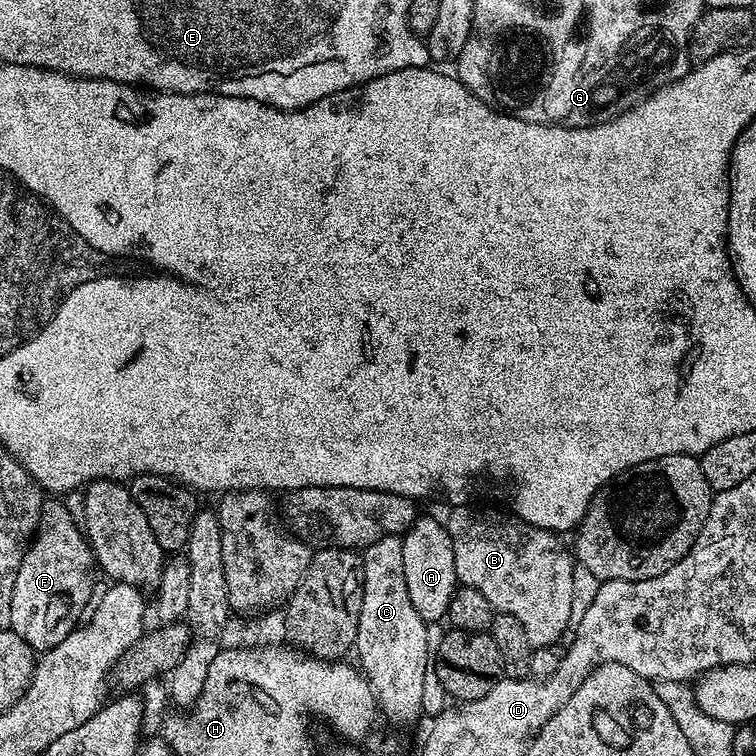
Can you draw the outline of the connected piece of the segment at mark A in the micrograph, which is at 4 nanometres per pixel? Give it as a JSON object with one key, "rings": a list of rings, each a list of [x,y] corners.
{"rings":[[[421,515],[412,523],[412,527],[402,536],[402,562],[406,574],[406,590],[410,594],[410,602],[414,602],[414,610],[425,622],[440,622],[448,615],[450,598],[456,592],[458,581],[454,566],[454,542],[450,542],[450,534],[443,523],[440,524],[432,516]]]}

